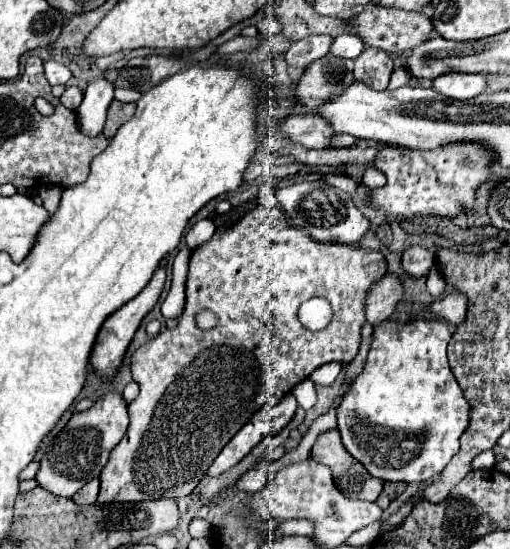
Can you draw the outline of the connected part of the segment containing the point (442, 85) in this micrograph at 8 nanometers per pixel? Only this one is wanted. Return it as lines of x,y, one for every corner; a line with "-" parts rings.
446,73
434,81
434,89
444,97
466,101
486,89
486,75
480,73

